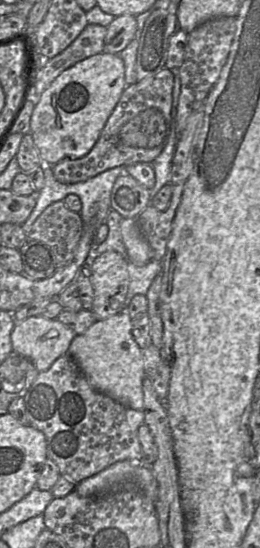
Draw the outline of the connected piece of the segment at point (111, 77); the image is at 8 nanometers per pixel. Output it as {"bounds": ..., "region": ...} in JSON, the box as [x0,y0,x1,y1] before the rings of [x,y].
{"bounds":[29,52,126,165],"region":[[[102,52],[64,70],[37,98],[30,119],[29,133],[43,163],[55,165],[63,159],[77,159],[88,154],[97,142],[126,86],[125,64],[118,54]]]}

